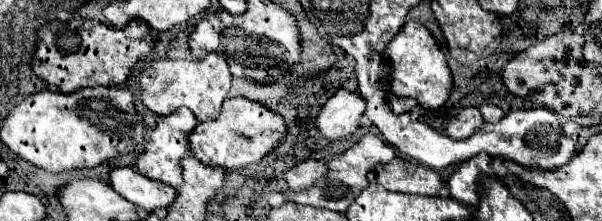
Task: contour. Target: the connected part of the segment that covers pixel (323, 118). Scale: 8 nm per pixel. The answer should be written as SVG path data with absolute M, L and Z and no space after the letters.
M340 87L320 109L316 117L316 127L330 141L340 141L352 135L360 127L360 117L366 105L360 93Z

